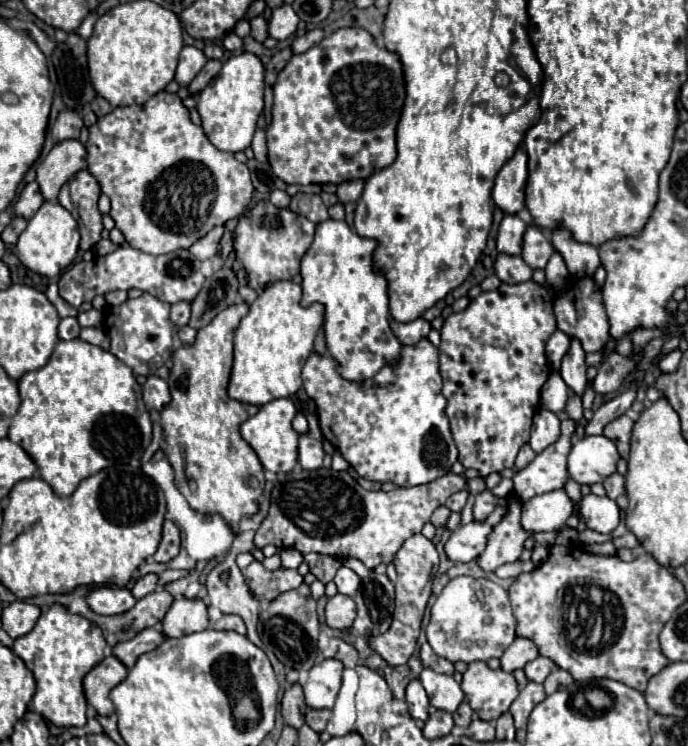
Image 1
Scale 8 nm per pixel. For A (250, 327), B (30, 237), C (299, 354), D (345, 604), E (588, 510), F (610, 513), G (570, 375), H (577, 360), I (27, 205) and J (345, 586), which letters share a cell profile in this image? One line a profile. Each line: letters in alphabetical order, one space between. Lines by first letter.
A C
B
D
E F
G H
I
J

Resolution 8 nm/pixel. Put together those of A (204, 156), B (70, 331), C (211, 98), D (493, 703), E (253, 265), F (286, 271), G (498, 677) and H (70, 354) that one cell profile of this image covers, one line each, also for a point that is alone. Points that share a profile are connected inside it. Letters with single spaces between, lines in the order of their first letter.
A
B
C
D G
E F
H

